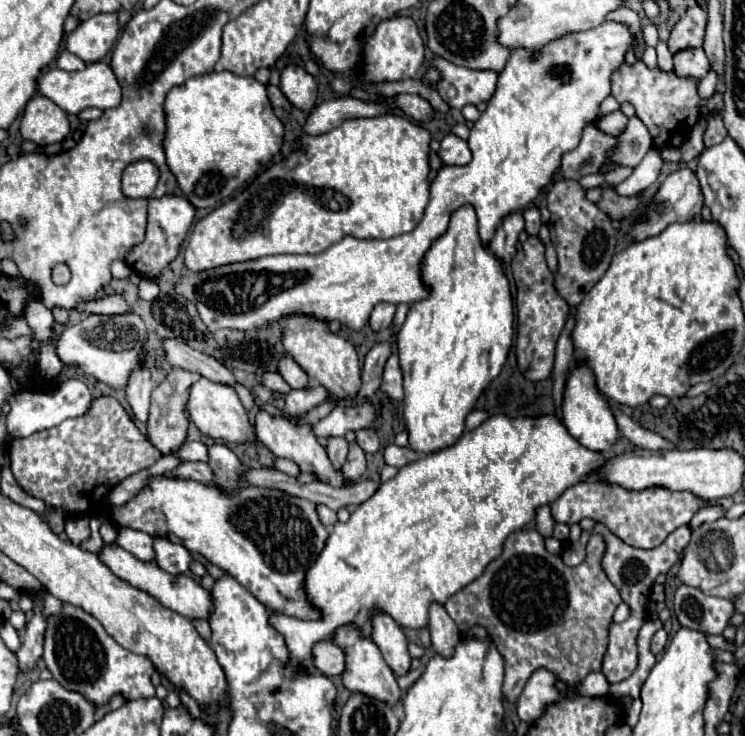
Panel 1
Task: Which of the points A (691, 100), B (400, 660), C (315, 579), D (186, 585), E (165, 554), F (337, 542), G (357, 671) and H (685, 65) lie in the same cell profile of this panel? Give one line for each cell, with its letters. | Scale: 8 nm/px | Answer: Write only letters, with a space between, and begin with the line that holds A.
A
B
C F
D
E
G
H

